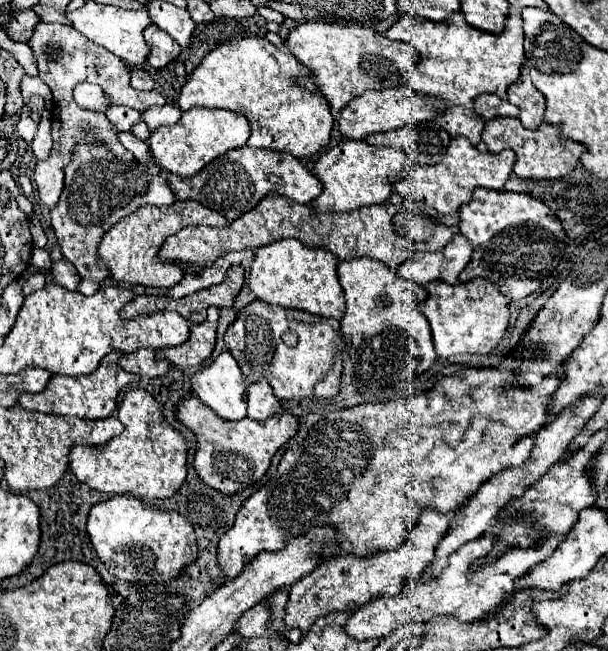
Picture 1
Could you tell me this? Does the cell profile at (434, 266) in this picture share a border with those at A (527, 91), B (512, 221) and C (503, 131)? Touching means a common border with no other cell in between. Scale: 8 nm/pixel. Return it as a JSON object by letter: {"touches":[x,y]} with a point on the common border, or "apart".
{"A":"apart","B":{"touches":[470,253]},"C":"apart"}

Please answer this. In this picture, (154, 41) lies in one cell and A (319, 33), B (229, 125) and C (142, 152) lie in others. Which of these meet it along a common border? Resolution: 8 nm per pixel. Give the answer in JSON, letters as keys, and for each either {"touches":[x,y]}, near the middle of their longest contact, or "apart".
{"A":"apart","B":"apart","C":"apart"}

